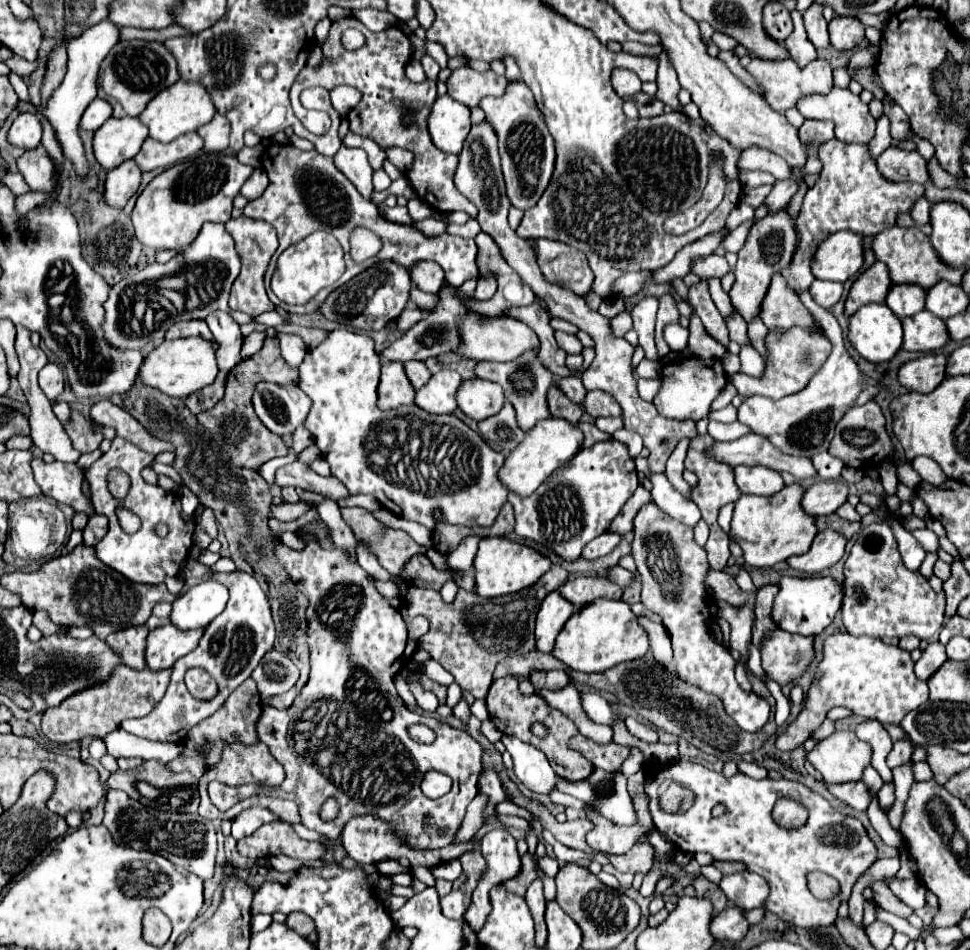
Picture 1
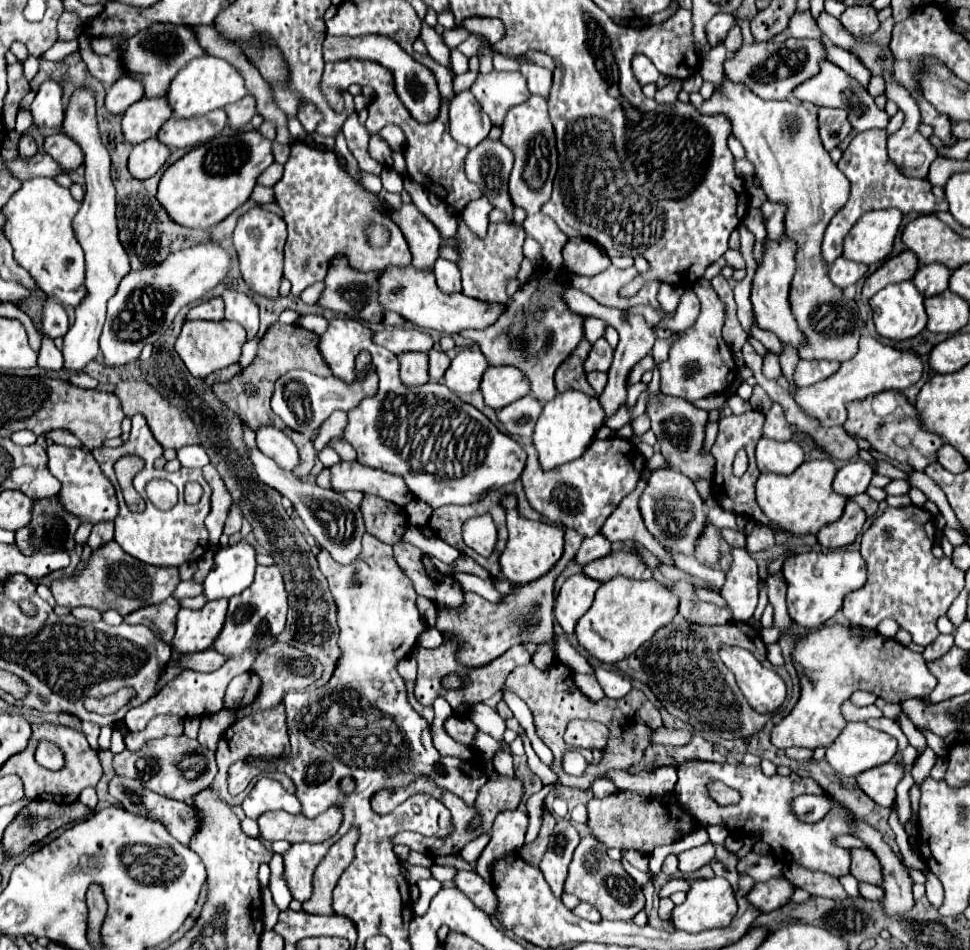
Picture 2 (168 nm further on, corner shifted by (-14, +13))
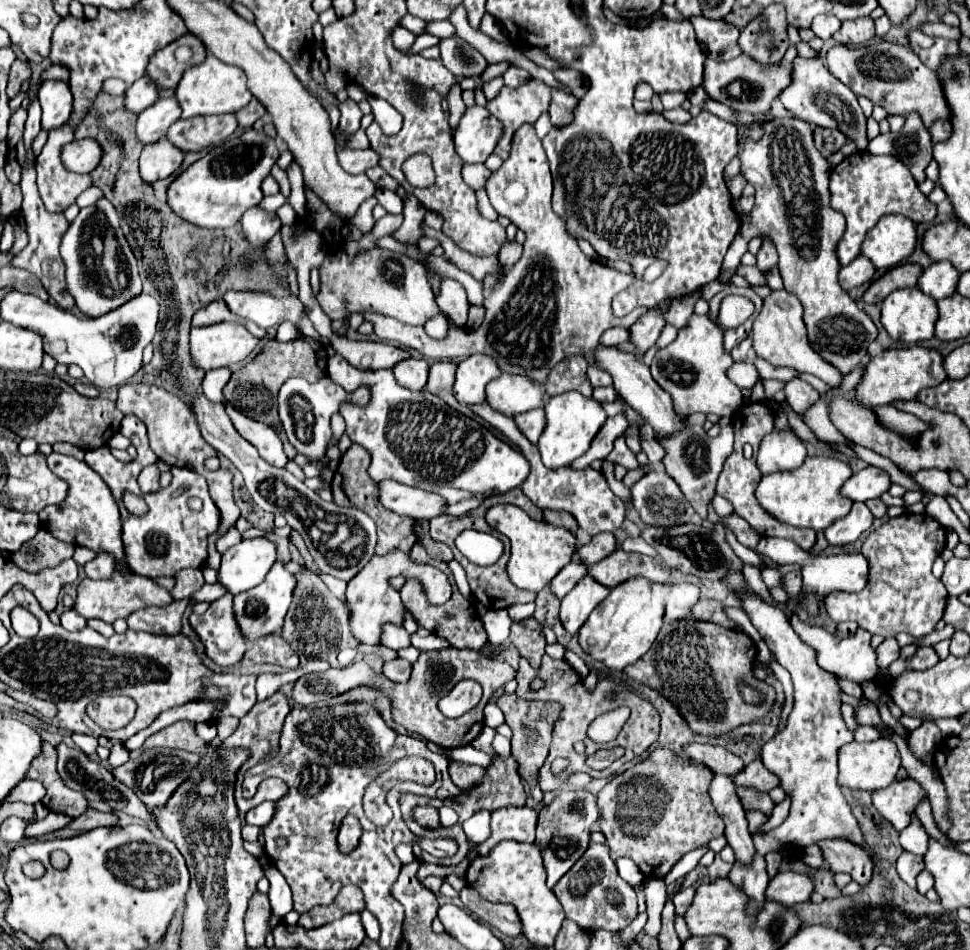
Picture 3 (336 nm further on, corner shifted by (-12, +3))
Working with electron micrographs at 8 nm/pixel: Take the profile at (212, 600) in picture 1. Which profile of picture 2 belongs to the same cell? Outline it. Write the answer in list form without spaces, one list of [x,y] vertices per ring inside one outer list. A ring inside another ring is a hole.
[[[232,544],[222,548],[216,558],[214,566],[208,572],[204,584],[204,596],[206,600],[220,600],[220,598],[232,598],[240,592],[244,592],[252,580],[254,580],[254,568],[256,568],[256,552],[250,544]]]

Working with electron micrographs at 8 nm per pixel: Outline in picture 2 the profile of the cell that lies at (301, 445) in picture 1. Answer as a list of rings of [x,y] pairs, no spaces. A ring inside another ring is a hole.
[[[334,412],[328,420],[322,422],[322,426],[318,428],[318,436],[314,440],[314,448],[316,450],[322,450],[330,438],[334,436],[342,436],[342,430],[344,430],[344,422],[346,422],[346,412]]]

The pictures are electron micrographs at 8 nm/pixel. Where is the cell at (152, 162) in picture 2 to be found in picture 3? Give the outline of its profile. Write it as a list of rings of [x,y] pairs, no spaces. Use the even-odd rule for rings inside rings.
[[[162,138],[154,144],[146,144],[140,156],[140,176],[146,182],[156,182],[172,176],[184,160],[184,152],[170,144],[168,138]]]

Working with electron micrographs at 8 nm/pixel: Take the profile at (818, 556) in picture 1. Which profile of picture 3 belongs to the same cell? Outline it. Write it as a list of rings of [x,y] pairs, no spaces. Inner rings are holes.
[[[854,502],[848,516],[834,520],[834,524],[826,528],[826,538],[832,546],[854,544],[866,530],[870,530],[872,522],[874,522],[874,516],[868,510],[868,506],[864,502]]]

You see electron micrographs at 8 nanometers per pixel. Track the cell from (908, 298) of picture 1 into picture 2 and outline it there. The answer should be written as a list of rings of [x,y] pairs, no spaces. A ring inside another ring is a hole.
[[[928,264],[928,266],[918,268],[912,282],[920,290],[920,294],[928,298],[934,294],[942,294],[948,288],[948,278],[950,278],[950,270],[946,266]]]

